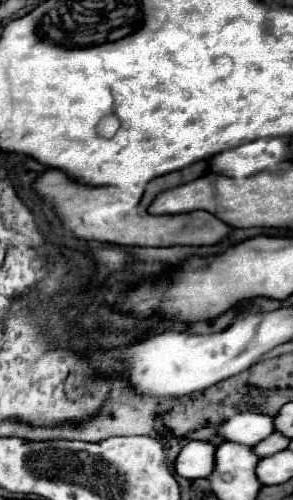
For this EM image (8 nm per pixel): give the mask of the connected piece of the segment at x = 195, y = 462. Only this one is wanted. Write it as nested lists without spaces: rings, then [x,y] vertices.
[[[189,442],[175,460],[177,474],[189,480],[209,478],[215,470],[215,450],[217,448],[209,442]]]

